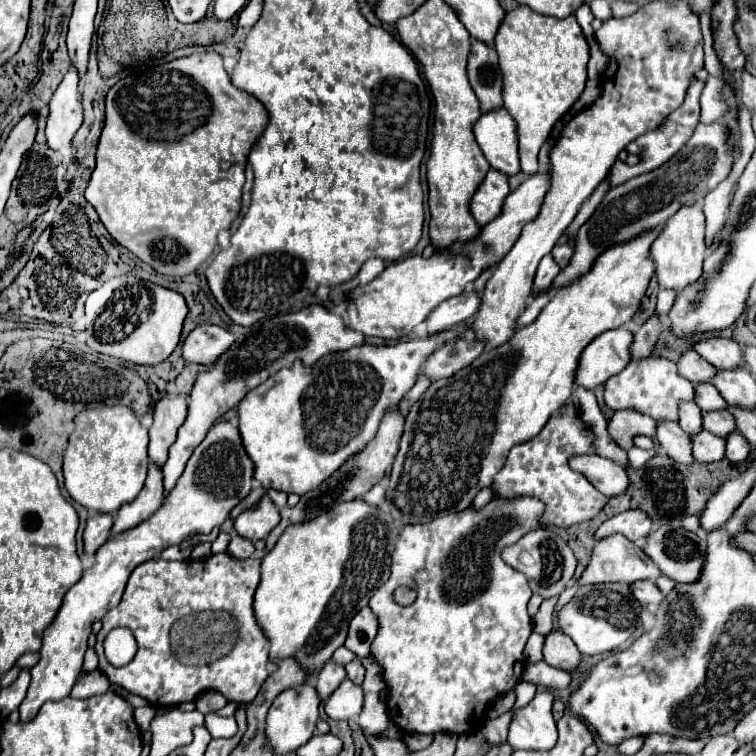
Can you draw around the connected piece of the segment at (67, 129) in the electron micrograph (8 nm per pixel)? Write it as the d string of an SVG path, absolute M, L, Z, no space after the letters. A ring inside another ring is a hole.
M70 70L50 100L50 114L46 124L46 140L52 150L68 150L76 130L82 124L82 104L78 92L80 78Z

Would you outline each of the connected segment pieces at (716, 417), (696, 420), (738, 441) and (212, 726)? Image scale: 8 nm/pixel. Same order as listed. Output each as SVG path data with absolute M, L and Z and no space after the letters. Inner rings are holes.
M712 410L712 412L702 412L702 414L704 414L704 428L722 438L730 434L732 430L736 430L734 416L726 410Z
M680 402L678 424L686 434L694 434L702 430L702 416L700 416L700 408L696 406L696 402Z
M730 434L726 438L726 458L730 462L742 462L750 454L750 444L740 434Z
M206 714L204 728L210 732L212 738L232 738L232 734L236 734L238 730L234 718L222 718L218 714Z

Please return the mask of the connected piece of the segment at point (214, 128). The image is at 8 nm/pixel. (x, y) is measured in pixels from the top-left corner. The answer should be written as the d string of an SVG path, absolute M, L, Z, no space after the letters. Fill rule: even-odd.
M196 52L178 60L172 60L168 64L160 64L156 68L150 68L148 72L138 72L138 74L128 74L126 78L118 80L106 94L106 124L98 142L98 152L96 152L96 168L92 172L90 184L86 188L86 200L94 206L98 212L102 224L110 232L110 236L128 248L132 254L136 254L142 262L150 264L156 272L168 274L168 276L186 276L194 272L216 248L216 236L220 230L230 228L234 218L240 212L242 206L242 186L244 186L244 168L246 168L246 158L262 134L262 122L264 126L268 124L268 114L266 108L250 94L238 90L232 86L228 72L222 66L222 56L216 52Z

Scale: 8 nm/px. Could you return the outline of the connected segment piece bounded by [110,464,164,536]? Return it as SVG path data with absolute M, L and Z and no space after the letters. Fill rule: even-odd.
M150 464L148 478L144 482L142 492L138 494L138 498L134 502L124 504L118 510L110 536L116 536L120 532L128 532L132 526L138 526L140 522L150 518L156 512L156 508L162 506L162 490L164 490L162 472L160 472L160 468Z

